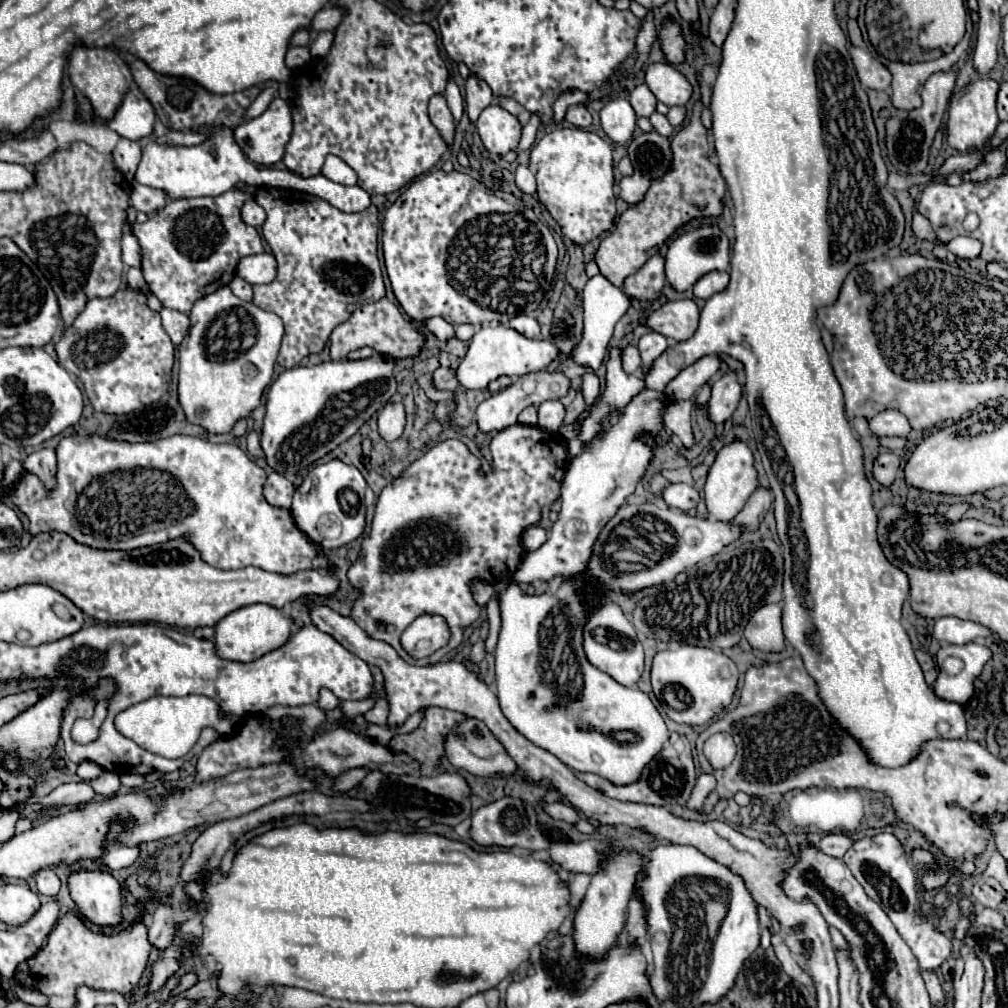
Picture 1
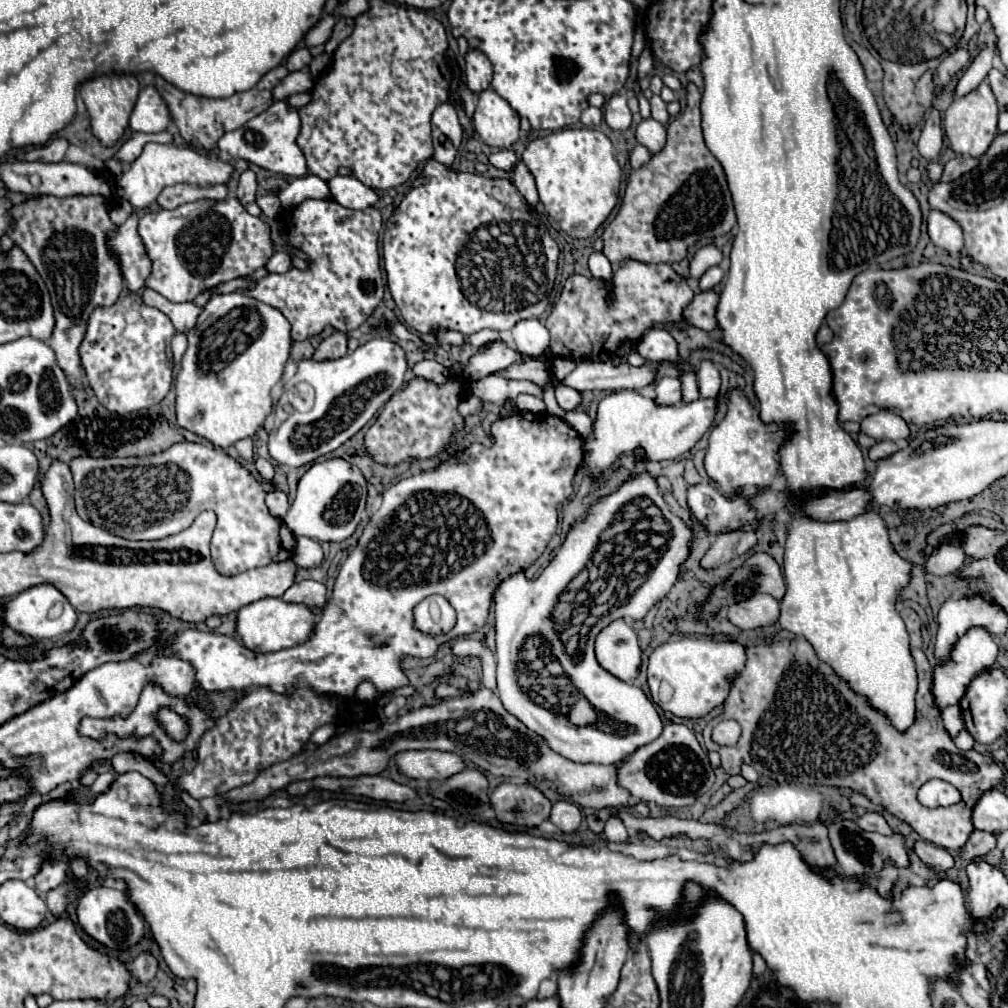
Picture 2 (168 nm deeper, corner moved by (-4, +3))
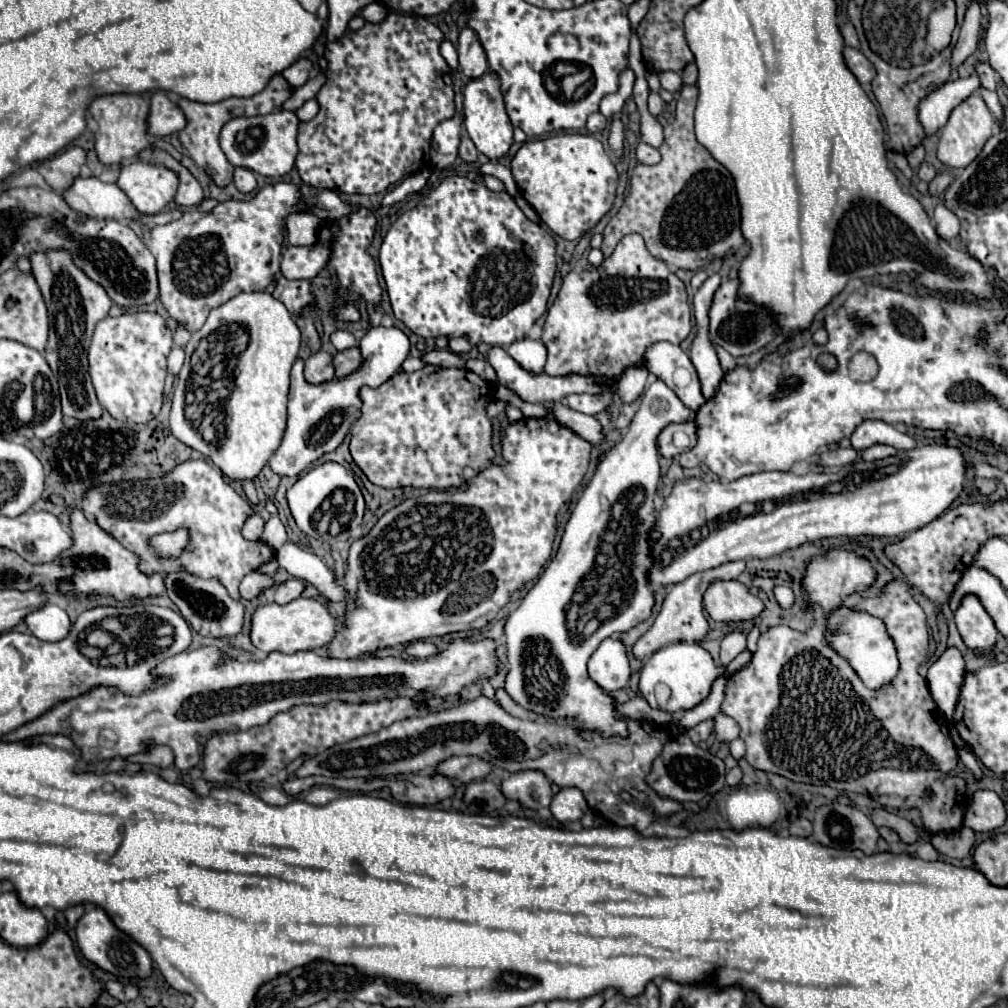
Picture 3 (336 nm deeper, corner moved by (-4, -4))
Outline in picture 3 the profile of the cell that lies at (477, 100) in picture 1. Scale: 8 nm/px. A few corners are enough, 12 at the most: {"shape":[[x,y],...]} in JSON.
{"shape":[[471,27],[459,33],[463,77],[489,69],[485,49]]}

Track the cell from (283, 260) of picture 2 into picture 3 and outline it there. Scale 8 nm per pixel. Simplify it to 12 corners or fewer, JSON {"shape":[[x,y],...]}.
{"shape":[[331,243],[287,247],[280,271],[313,279],[331,259]]}

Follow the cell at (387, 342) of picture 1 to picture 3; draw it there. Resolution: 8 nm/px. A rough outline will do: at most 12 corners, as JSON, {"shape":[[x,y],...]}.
{"shape":[[317,351],[305,361],[305,381],[333,381],[333,355]]}

